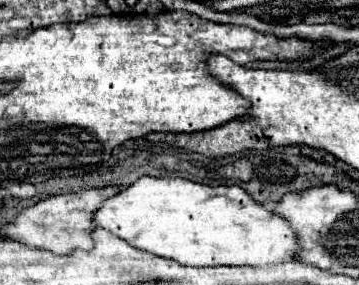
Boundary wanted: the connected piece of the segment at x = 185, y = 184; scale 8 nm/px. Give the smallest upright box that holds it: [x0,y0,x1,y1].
[93,176,297,266]

